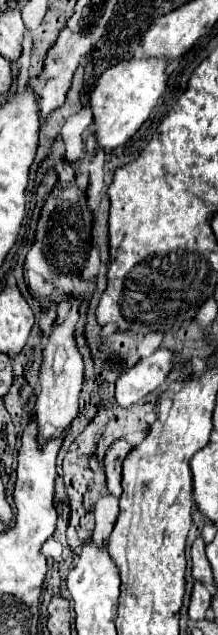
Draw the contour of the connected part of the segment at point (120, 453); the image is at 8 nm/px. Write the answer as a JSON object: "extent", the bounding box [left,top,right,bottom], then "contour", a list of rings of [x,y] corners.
{"extent":[103,439,133,497],"contour":[[[117,439],[117,441],[113,441],[113,445],[109,445],[109,449],[103,457],[103,465],[105,465],[105,473],[107,473],[107,487],[113,497],[121,495],[121,463],[129,455],[131,449],[133,449],[133,445],[129,445],[125,439]]]}

